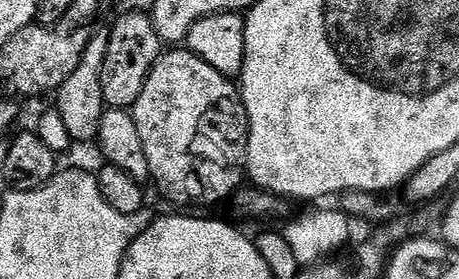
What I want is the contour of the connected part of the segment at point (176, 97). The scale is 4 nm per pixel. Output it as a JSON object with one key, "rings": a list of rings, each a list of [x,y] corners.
{"rings":[[[171,49],[160,54],[130,113],[135,118],[137,133],[141,133],[145,157],[149,157],[151,179],[165,198],[175,203],[219,203],[222,199],[230,200],[244,186],[247,110],[243,108],[243,96],[232,80],[213,69],[213,65],[201,61],[201,57],[186,49]]]}

